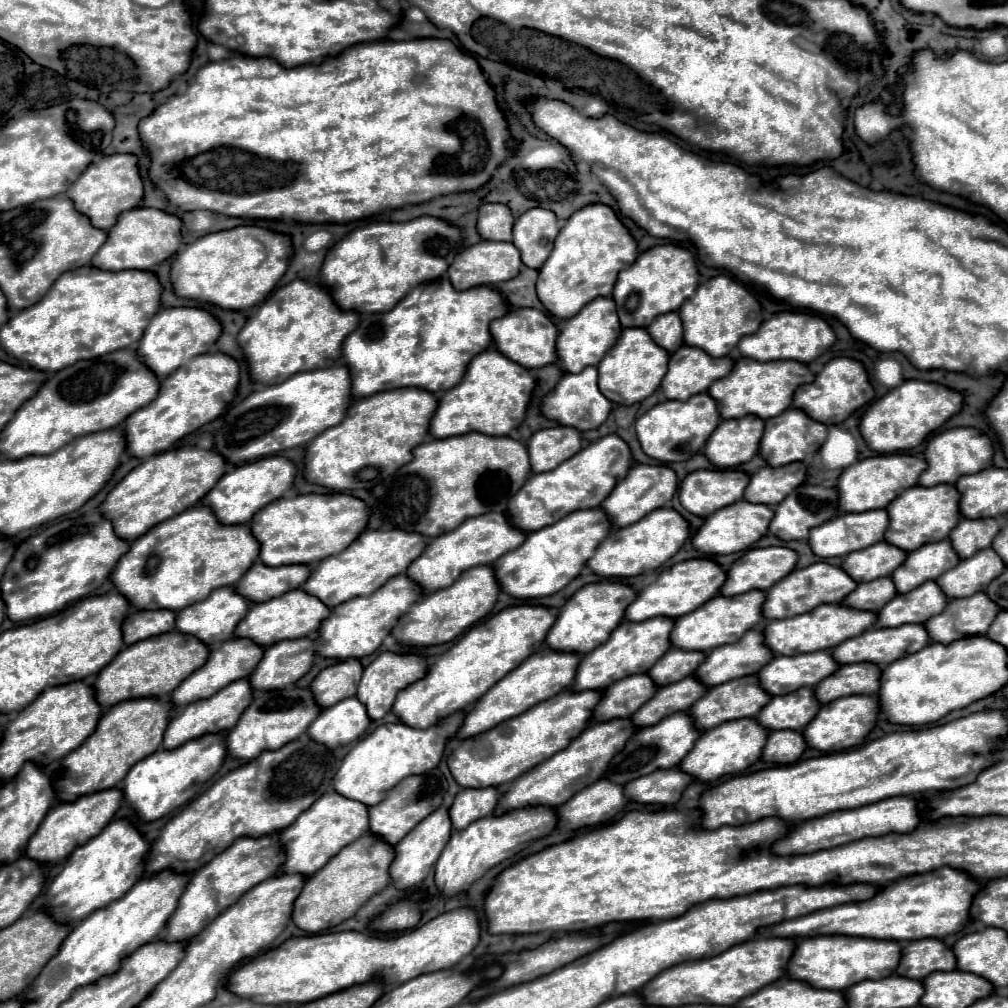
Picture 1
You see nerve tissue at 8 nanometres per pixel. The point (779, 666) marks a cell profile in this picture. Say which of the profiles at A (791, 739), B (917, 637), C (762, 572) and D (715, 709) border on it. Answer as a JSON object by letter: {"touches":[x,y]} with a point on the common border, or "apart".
{"A":"apart","B":{"touches":[834,658]},"C":"apart","D":{"touches":[762,686]}}

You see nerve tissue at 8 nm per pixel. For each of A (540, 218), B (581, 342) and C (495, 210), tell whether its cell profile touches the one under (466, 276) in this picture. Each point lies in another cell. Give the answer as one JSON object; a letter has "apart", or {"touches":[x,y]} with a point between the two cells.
{"A":{"touches":[519,252]},"B":"apart","C":{"touches":[497,241]}}

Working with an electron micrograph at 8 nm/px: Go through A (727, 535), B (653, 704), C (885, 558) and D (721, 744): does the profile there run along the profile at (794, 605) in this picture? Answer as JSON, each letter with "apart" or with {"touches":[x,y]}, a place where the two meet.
{"A":"apart","B":"apart","C":{"touches":[849,574]},"D":"apart"}

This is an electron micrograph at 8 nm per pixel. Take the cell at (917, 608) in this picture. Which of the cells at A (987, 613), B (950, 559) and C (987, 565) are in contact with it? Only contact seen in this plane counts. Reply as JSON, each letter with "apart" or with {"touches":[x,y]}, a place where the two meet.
{"A":{"touches":[939,612]},"B":{"touches":[917,586]},"C":{"touches":[941,589]}}

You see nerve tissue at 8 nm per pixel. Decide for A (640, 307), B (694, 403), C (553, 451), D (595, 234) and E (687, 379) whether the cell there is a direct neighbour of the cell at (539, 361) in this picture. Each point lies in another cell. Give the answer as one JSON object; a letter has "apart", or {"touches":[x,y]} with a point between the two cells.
{"A":"apart","B":"apart","C":"apart","D":{"touches":[549,314]},"E":"apart"}

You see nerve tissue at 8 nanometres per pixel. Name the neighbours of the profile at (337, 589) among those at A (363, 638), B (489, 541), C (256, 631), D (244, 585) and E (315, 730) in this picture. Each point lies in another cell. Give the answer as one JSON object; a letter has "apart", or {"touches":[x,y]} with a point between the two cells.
{"A":{"touches":[371,592]},"B":{"touches":[417,556]},"C":{"touches":[315,597]},"D":{"touches":[307,577]},"E":"apart"}

